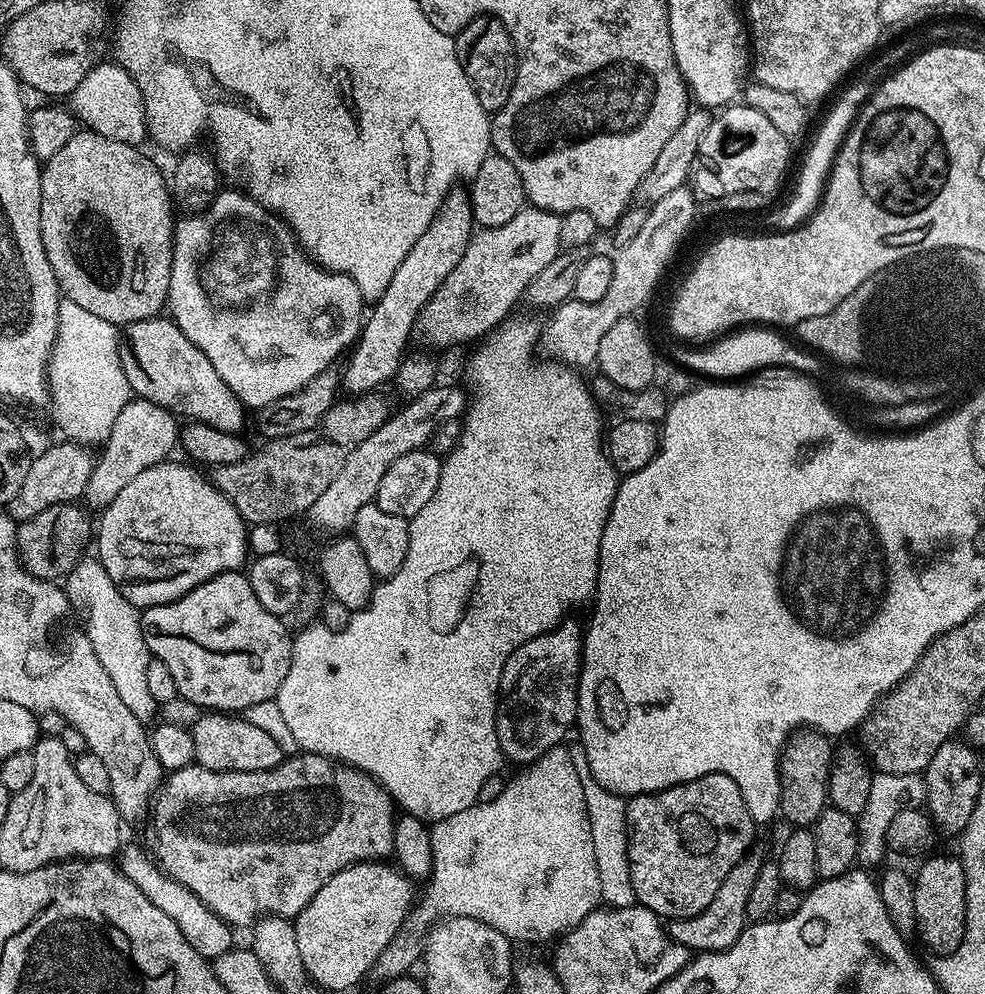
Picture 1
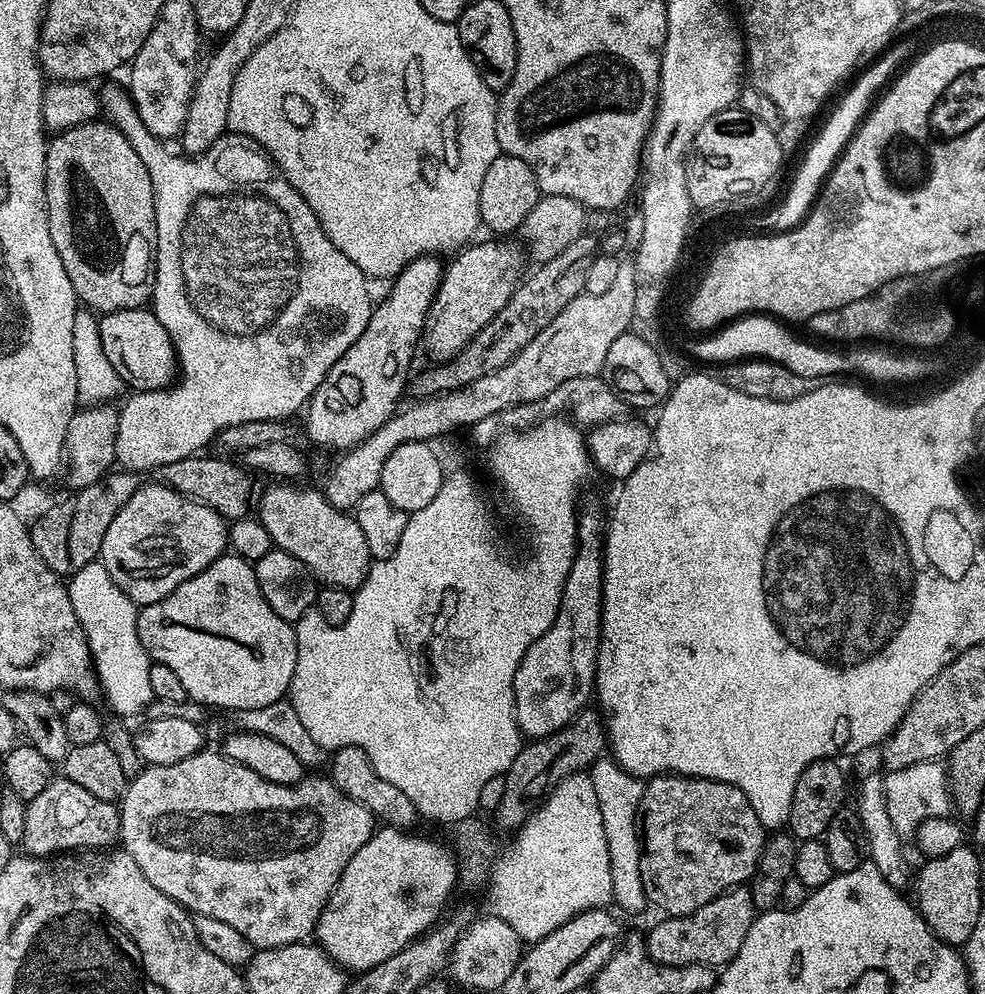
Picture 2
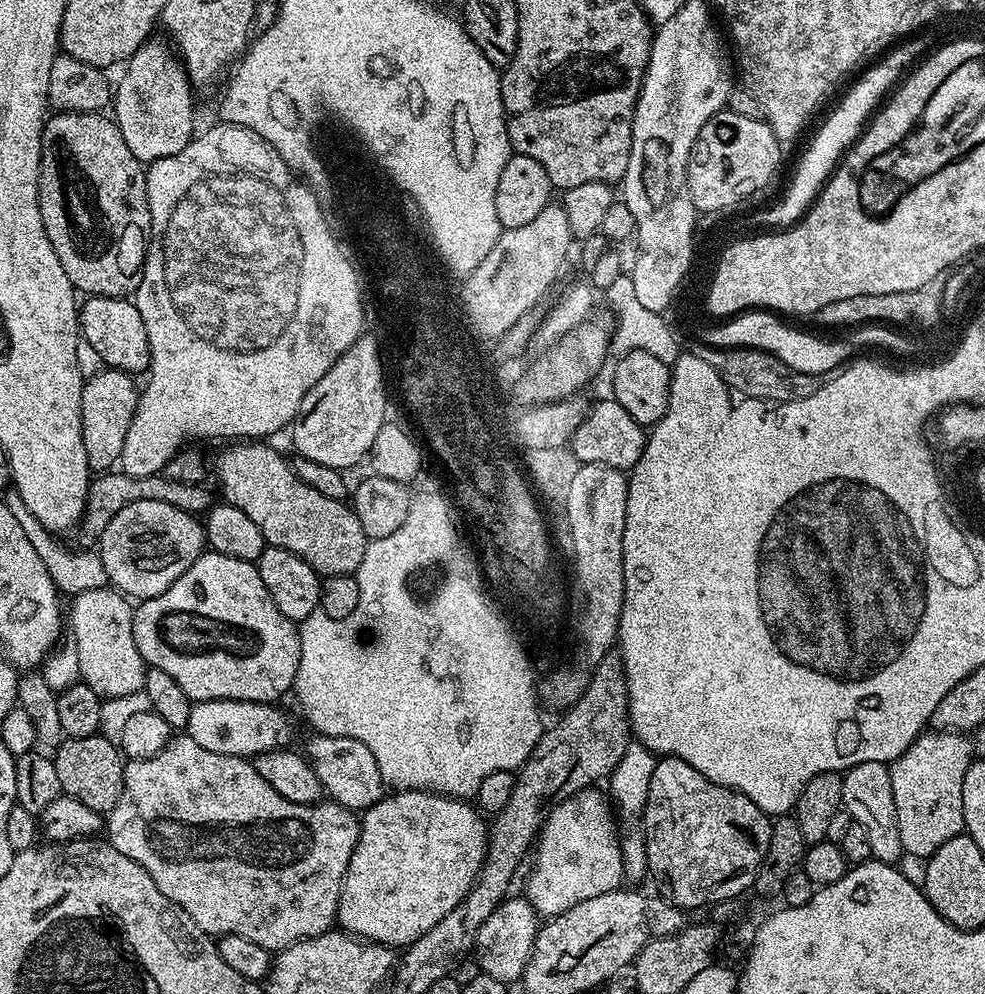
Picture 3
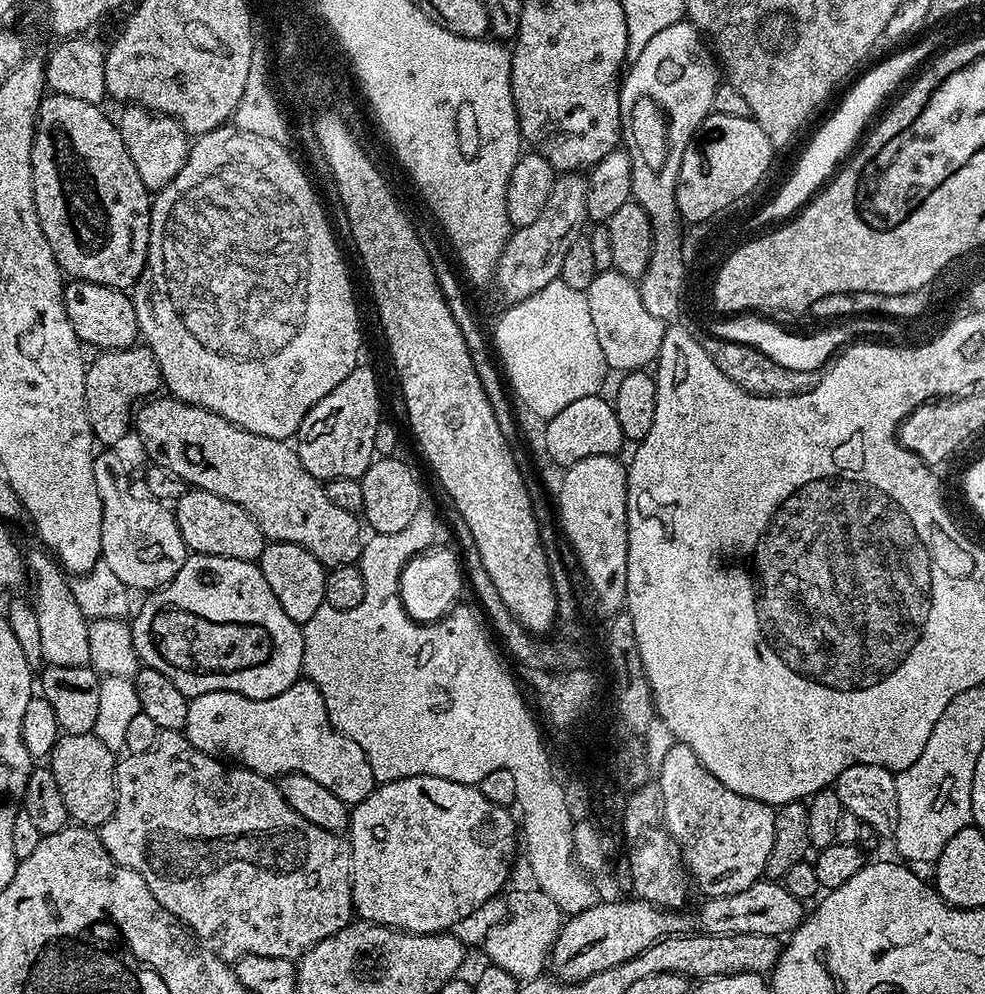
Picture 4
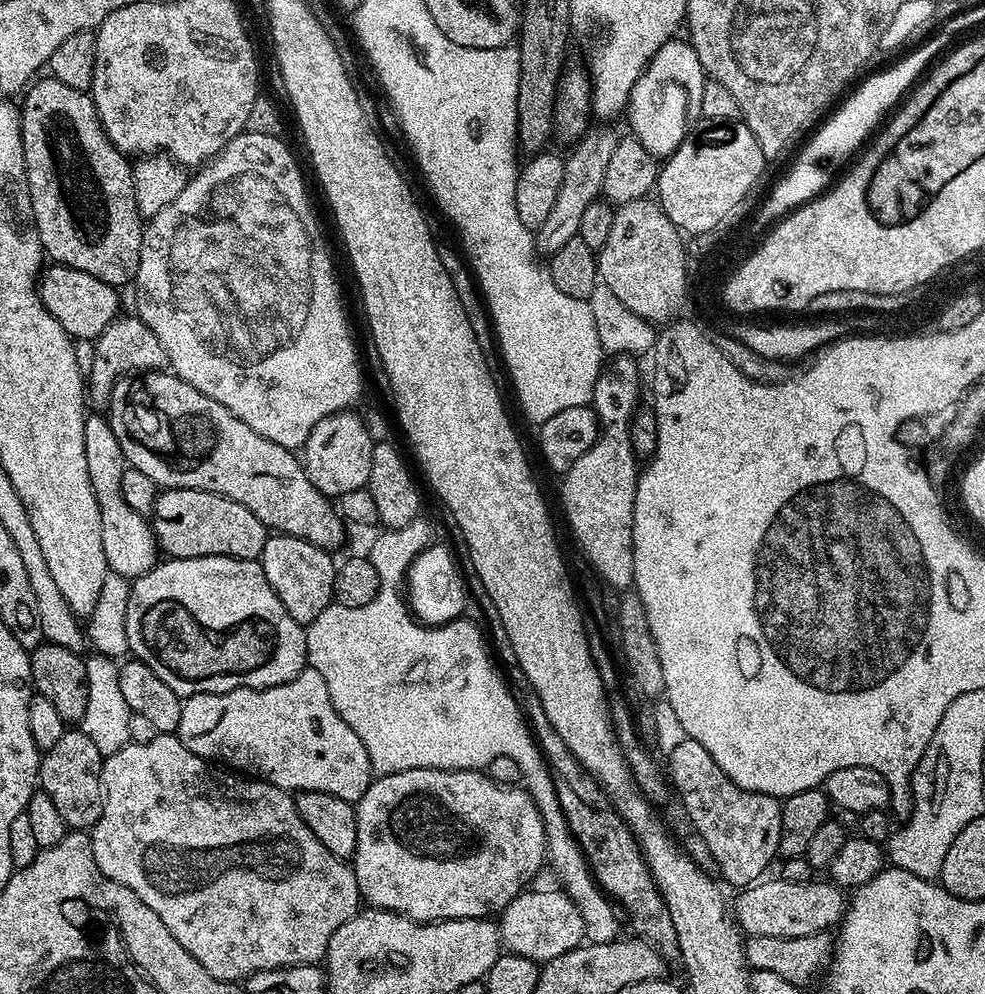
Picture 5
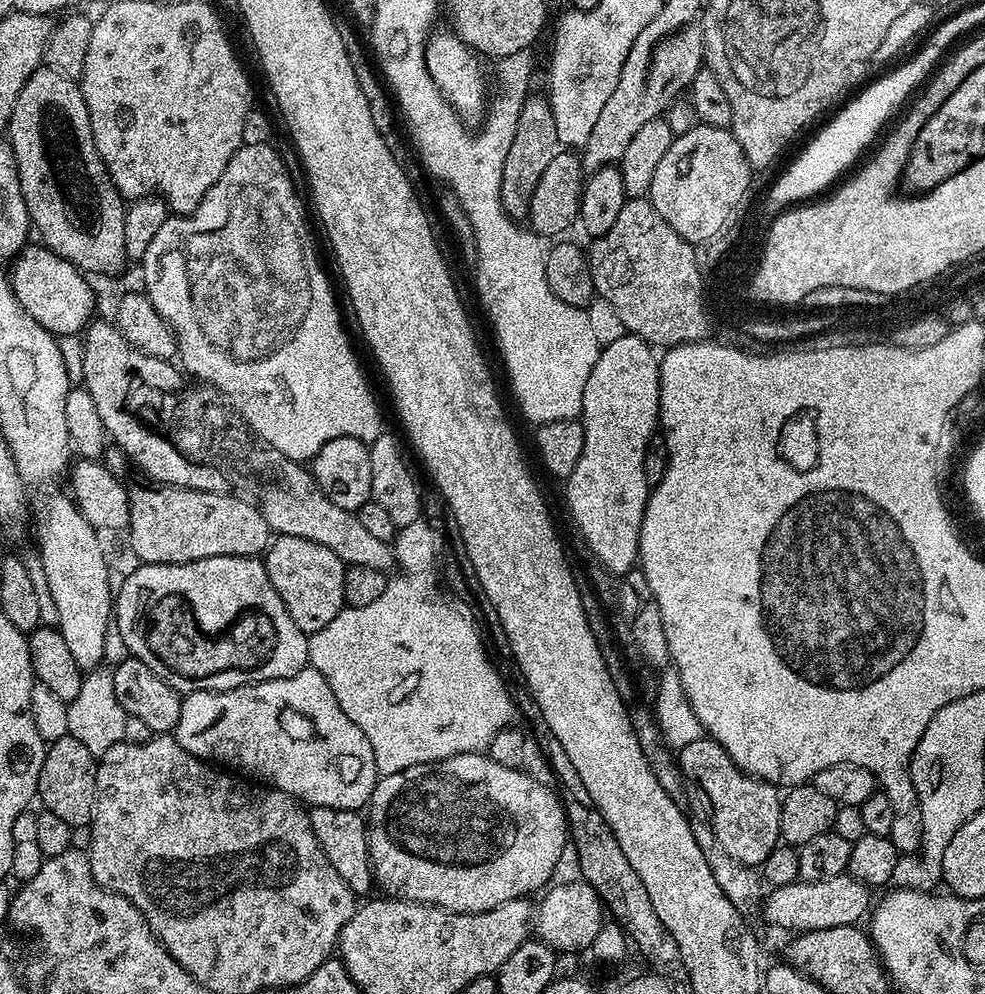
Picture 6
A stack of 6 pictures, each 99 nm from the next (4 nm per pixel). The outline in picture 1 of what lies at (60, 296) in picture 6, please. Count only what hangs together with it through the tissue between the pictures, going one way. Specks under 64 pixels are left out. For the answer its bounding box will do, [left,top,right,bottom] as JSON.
[120,315,244,433]

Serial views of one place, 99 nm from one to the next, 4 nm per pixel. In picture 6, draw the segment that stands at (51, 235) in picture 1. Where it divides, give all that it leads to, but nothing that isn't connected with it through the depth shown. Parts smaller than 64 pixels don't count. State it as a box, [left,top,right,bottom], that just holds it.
[6,66,129,276]

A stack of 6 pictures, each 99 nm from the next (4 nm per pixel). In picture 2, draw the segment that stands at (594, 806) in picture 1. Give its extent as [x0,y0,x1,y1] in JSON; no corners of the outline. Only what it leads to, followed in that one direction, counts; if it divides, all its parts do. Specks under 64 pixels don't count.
[589,758,647,914]

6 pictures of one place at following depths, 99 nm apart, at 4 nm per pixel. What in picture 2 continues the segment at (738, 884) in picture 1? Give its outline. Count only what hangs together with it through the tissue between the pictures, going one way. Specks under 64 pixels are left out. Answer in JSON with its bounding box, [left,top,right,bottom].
[646,886,758,970]

